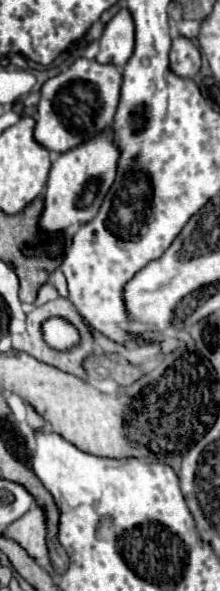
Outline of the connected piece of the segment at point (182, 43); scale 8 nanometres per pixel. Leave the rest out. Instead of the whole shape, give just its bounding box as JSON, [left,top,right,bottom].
[171,36,201,78]

